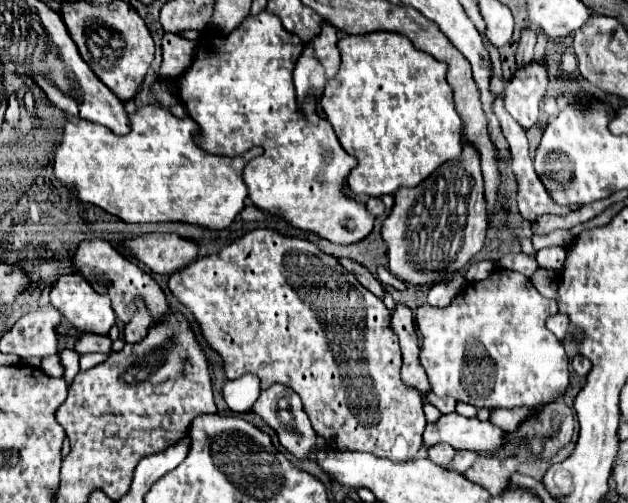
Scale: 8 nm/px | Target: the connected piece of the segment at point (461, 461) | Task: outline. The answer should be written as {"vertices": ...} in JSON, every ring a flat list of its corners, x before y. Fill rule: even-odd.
{"vertices":[[456,451,456,457,452,459,452,465,448,465,448,471,456,471,456,473,464,473,464,469,468,469,474,461,476,461,476,453,470,451]]}

